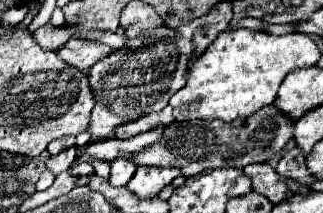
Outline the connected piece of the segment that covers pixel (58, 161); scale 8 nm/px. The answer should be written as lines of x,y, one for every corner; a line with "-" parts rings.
69,147
69,149
65,149
65,151
61,151
59,155
55,155
55,157
49,157
47,161
45,161
45,167
53,173
53,175
59,175
61,171
67,171
73,163
75,163
75,157
77,157
77,151
75,151
75,147

